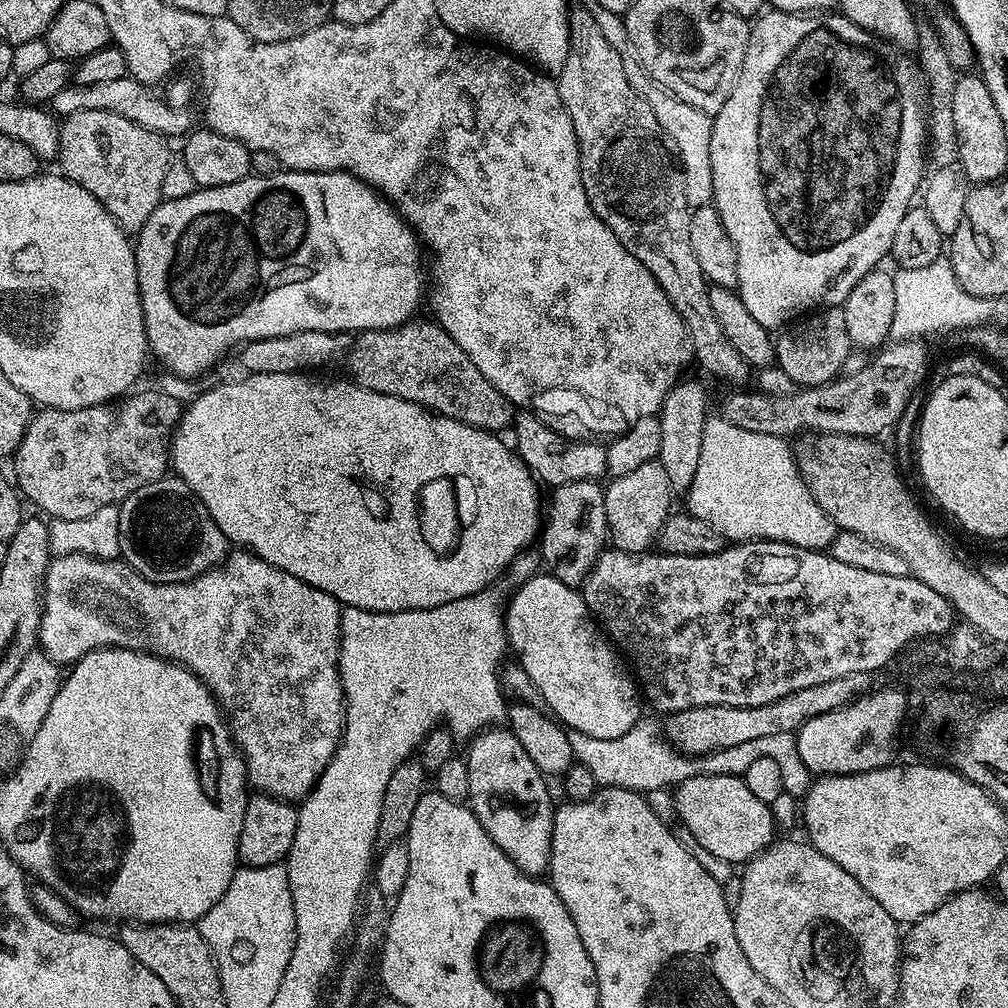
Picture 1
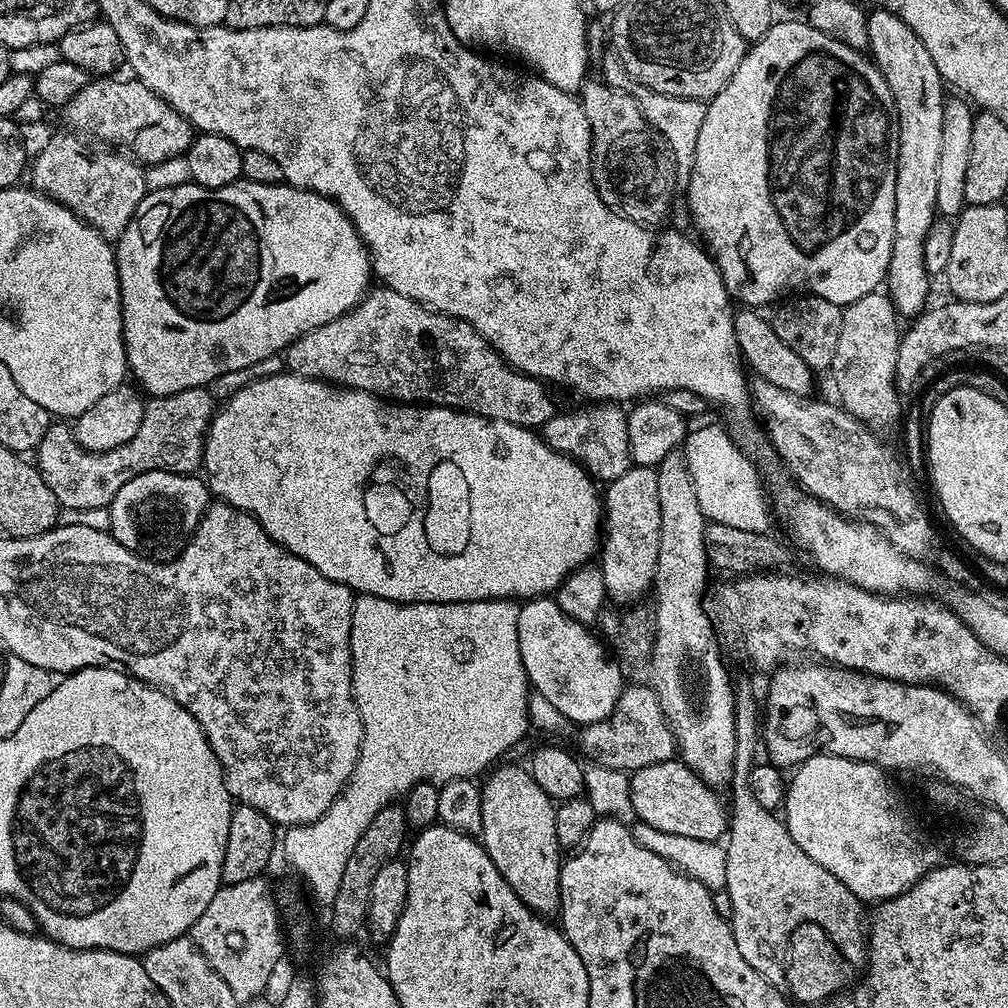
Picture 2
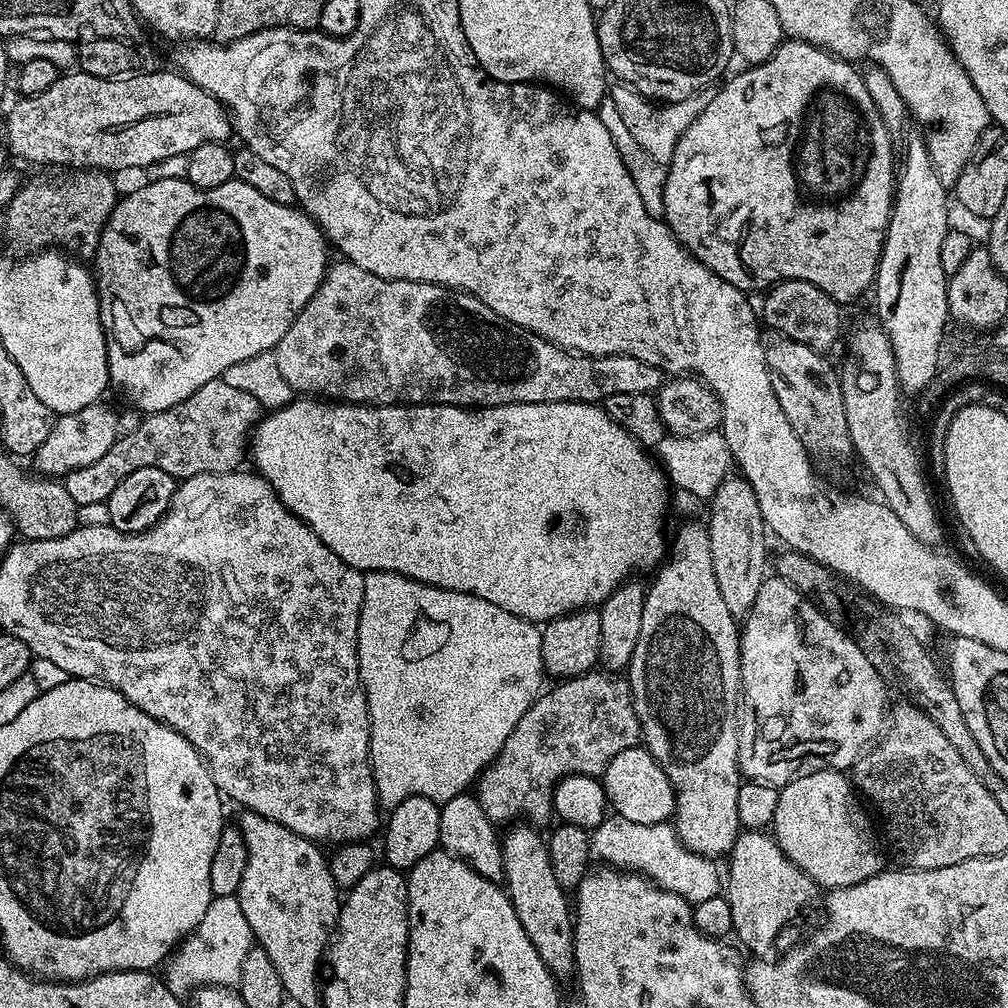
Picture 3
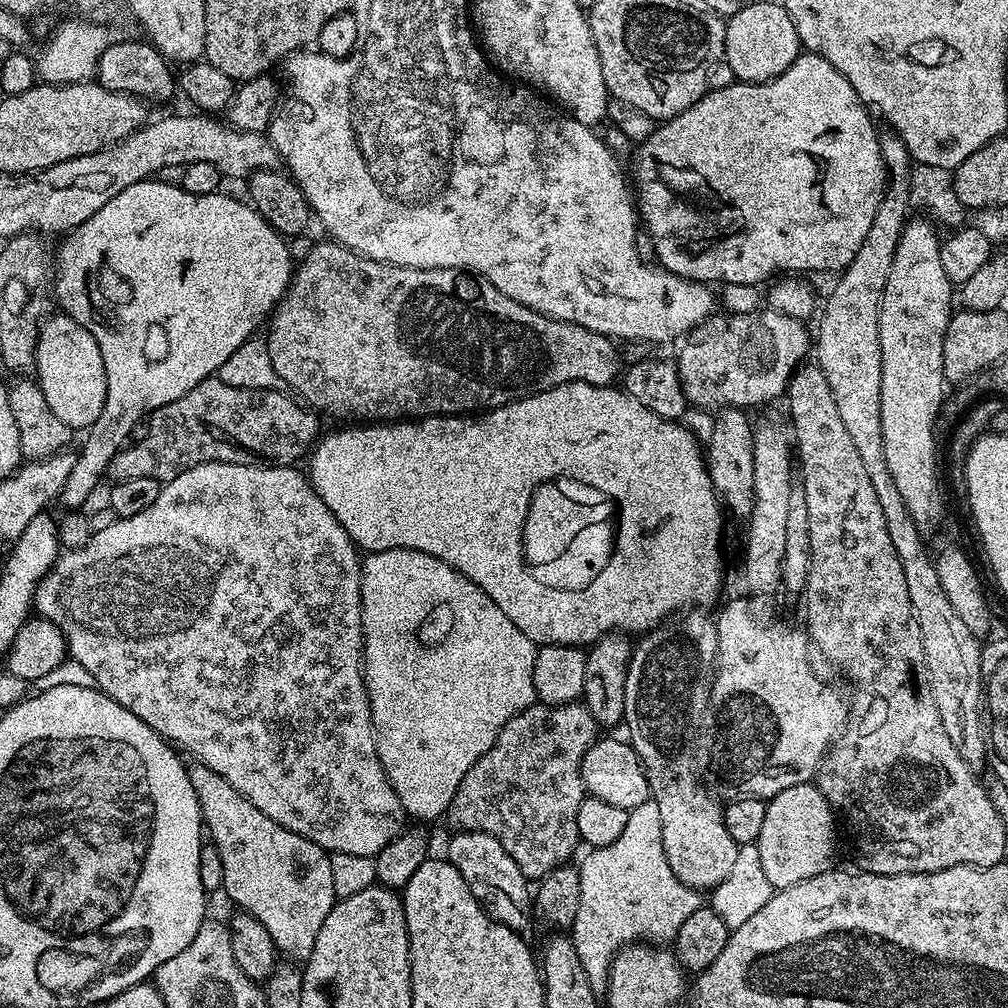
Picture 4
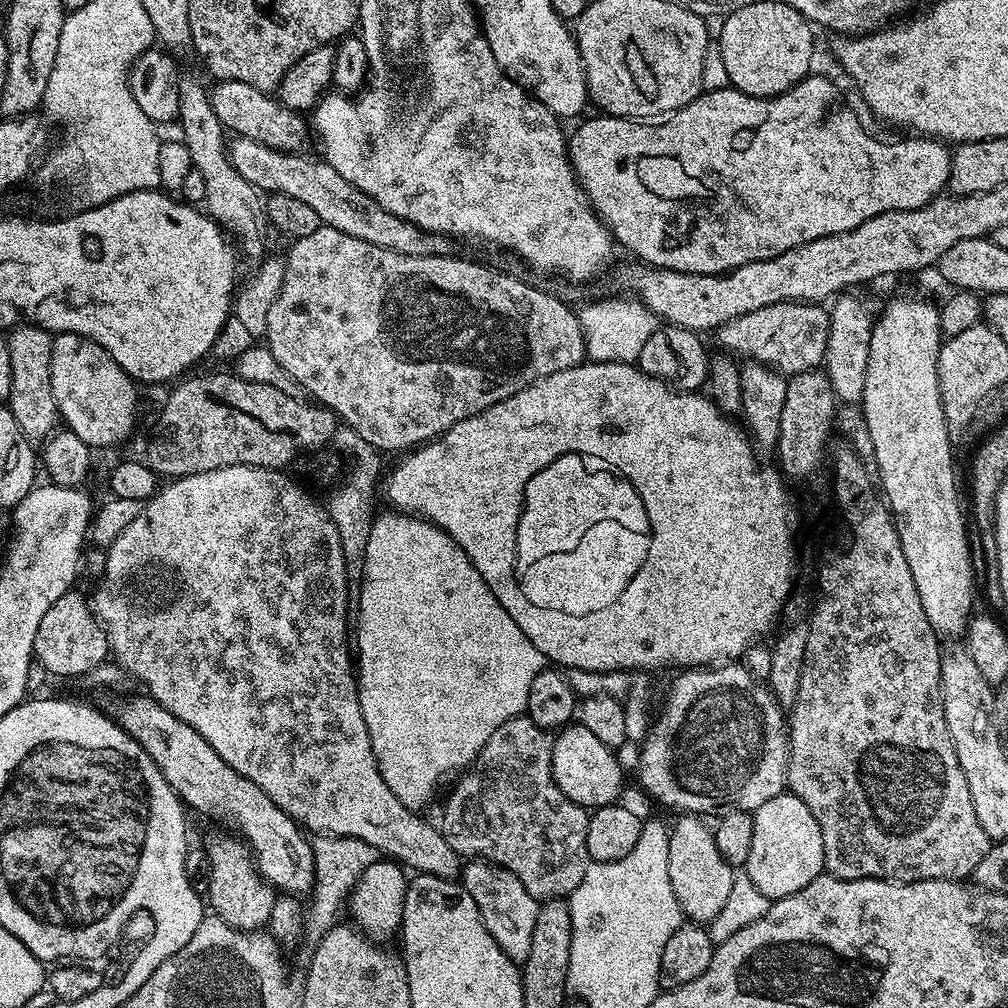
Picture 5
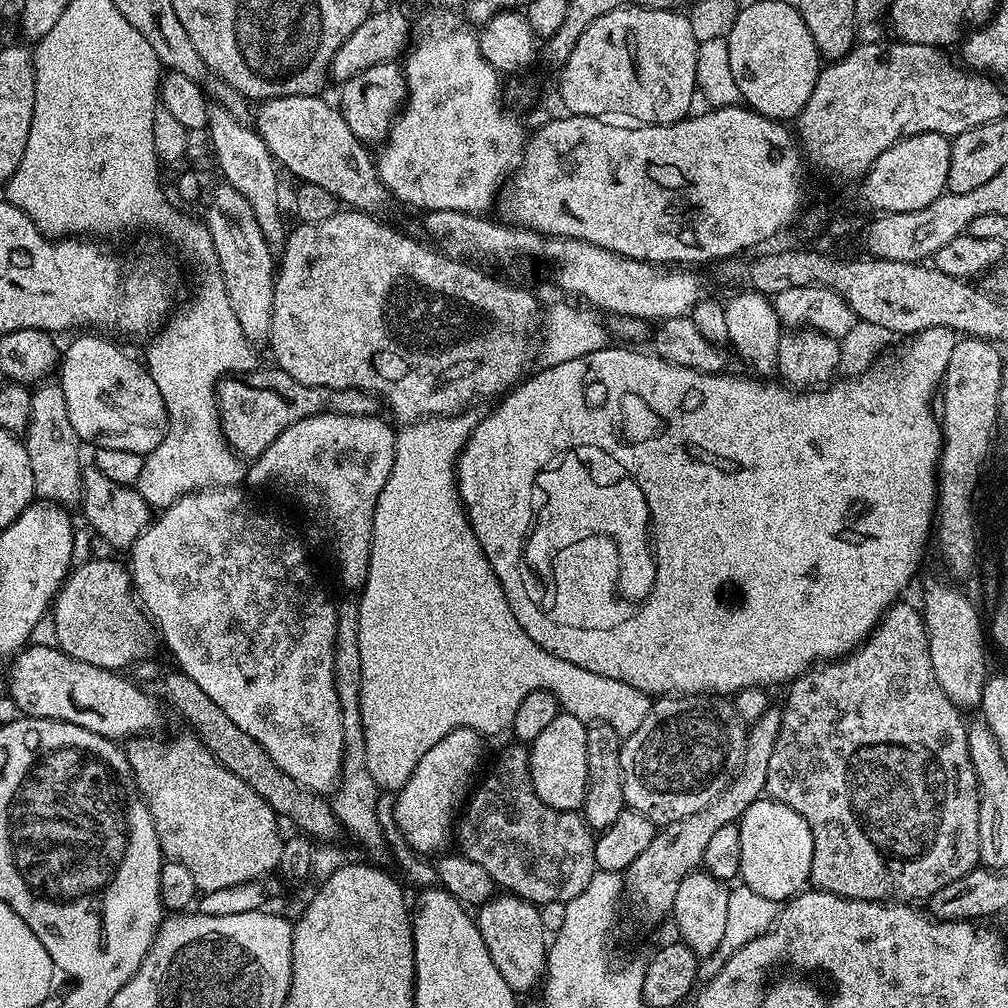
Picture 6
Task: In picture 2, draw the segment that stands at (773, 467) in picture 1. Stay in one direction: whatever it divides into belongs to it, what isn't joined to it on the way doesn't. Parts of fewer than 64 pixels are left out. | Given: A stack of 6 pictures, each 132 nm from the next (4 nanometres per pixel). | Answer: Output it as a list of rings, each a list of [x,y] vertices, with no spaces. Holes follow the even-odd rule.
[[[708,424],[705,428],[693,427],[682,445],[690,478],[694,478],[698,506],[702,506],[705,521],[713,524],[734,526],[737,530],[768,532],[772,520],[774,524],[774,516],[766,495],[766,484],[760,481],[761,469],[754,463],[753,457],[729,436],[722,429]]]

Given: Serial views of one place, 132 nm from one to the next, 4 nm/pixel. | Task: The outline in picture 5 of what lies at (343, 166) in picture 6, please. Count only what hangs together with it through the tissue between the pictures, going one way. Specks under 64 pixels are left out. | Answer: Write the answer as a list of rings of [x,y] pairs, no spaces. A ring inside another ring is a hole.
[[[216,80],[213,85],[210,95],[214,114],[218,114],[218,122],[222,122],[222,126],[229,133],[245,136],[254,142],[262,142],[271,148],[280,148],[283,152],[303,149],[304,139],[310,136],[310,128],[305,117],[296,109],[284,107],[279,99],[246,82]]]

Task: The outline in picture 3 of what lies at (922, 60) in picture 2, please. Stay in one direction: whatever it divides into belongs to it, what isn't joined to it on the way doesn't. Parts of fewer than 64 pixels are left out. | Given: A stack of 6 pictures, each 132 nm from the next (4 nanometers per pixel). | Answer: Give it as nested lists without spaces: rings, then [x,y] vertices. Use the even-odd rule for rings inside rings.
[[[916,134],[908,140],[908,145],[904,148],[904,161],[901,162],[900,168],[898,164],[898,175],[894,180],[894,199],[890,204],[890,213],[892,217],[888,220],[888,233],[882,236],[884,242],[884,251],[880,254],[880,265],[876,268],[876,279],[874,281],[874,293],[876,292],[876,313],[875,319],[878,321],[885,334],[890,338],[890,346],[894,354],[894,362],[896,363],[896,374],[901,389],[905,393],[912,392],[918,394],[930,382],[930,378],[934,378],[936,369],[942,363],[940,357],[940,342],[944,338],[944,323],[949,323],[948,314],[948,275],[942,270],[942,238],[946,238],[946,234],[950,230],[948,224],[948,200],[950,204],[950,192],[942,186],[942,182],[938,179],[938,174],[934,174],[934,162],[930,162],[930,150],[926,150],[923,135]]]

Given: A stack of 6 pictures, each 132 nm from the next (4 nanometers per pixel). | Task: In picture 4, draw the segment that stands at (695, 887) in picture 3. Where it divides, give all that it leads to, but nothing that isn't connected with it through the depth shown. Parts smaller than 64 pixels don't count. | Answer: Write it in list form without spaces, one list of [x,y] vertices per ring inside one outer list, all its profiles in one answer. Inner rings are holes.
[[[651,798],[629,811],[626,827],[617,841],[610,846],[589,849],[586,854],[578,864],[581,897],[578,913],[570,929],[570,939],[578,950],[579,961],[585,967],[591,988],[602,994],[607,991],[612,960],[620,949],[638,939],[650,944],[673,941],[686,918],[703,907],[704,900],[697,889],[688,888],[671,870],[662,846],[662,820],[659,817],[658,804]]]

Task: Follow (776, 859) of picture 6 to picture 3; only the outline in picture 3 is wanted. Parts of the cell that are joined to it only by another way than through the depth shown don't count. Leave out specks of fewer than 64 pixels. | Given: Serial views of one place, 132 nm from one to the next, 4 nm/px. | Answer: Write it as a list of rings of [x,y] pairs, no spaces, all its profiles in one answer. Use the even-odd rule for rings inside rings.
[[[821,770],[806,772],[788,781],[781,787],[778,807],[772,823],[774,839],[780,849],[806,873],[817,886],[824,890],[854,886],[866,882],[866,878],[876,876],[884,867],[884,860],[876,849],[876,836],[872,833],[872,824],[866,813],[860,809],[861,801],[852,800],[854,785],[847,775],[840,770]]]

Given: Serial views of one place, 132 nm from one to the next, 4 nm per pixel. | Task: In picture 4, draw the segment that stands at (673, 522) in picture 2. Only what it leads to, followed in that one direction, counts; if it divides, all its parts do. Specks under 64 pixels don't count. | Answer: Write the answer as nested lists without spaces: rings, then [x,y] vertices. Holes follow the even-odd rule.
[[[688,610],[683,614],[673,615],[671,618],[659,624],[657,628],[652,628],[649,632],[643,633],[635,641],[632,649],[632,657],[628,663],[628,673],[626,674],[626,710],[624,711],[623,727],[628,727],[627,743],[638,754],[640,765],[644,768],[644,773],[648,779],[648,790],[650,798],[658,804],[659,817],[662,820],[662,846],[665,848],[666,860],[670,864],[671,870],[688,888],[697,890],[713,890],[718,887],[724,878],[730,874],[733,869],[734,861],[737,860],[740,845],[730,838],[726,831],[726,822],[724,821],[724,809],[721,801],[717,799],[711,791],[704,789],[704,784],[700,781],[700,748],[708,748],[716,740],[716,716],[712,713],[714,701],[712,699],[712,677],[716,666],[716,655],[720,645],[720,634],[716,631],[715,619],[707,616],[704,610]]]

